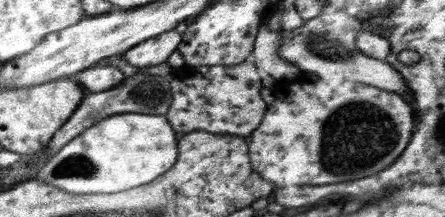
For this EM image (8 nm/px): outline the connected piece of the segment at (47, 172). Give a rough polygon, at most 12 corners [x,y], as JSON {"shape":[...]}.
{"shape":[[112,115],[35,179],[71,194],[146,185],[176,163],[165,115]]}

